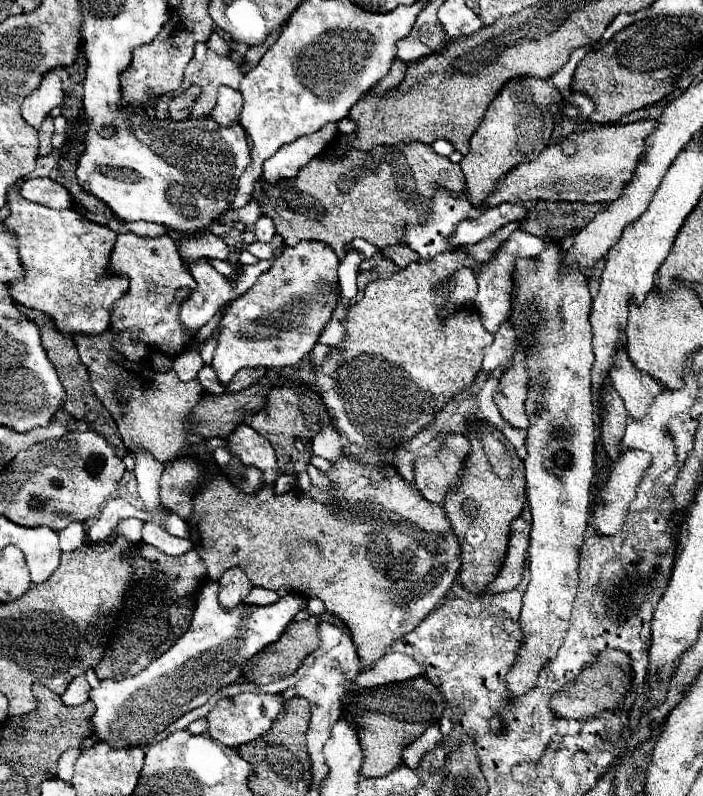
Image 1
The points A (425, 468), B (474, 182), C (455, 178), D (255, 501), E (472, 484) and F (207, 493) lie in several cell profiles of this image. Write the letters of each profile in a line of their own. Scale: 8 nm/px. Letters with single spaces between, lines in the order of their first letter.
A
B
C
D F
E

